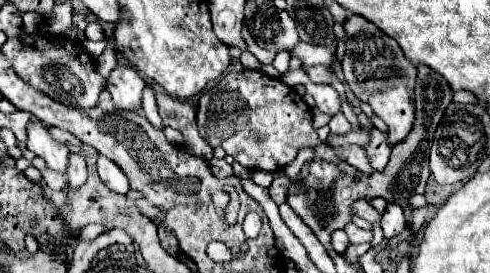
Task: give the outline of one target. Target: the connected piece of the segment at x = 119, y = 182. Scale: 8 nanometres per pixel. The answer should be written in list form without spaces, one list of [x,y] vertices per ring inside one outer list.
[[[104,155],[98,157],[98,175],[100,175],[102,183],[104,183],[108,189],[112,189],[112,191],[116,191],[116,193],[126,193],[126,191],[128,191],[126,175],[122,173],[122,169],[120,169],[114,161],[110,161],[110,159],[104,157]]]

